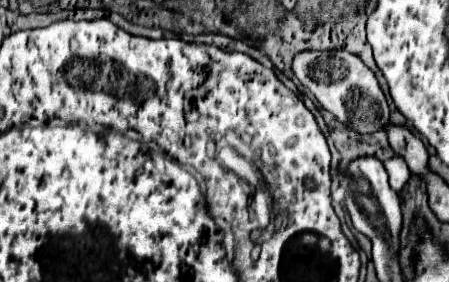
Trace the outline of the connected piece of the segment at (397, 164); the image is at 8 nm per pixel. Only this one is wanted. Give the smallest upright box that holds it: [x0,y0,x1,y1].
[384,156,410,192]

